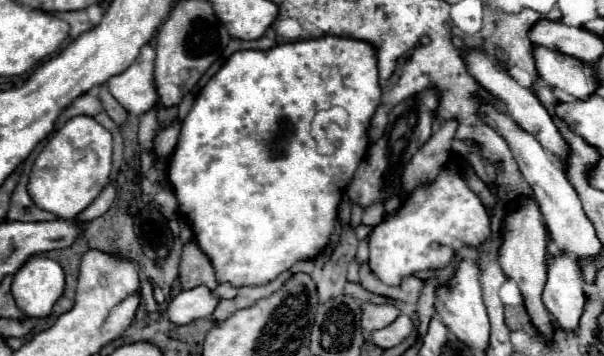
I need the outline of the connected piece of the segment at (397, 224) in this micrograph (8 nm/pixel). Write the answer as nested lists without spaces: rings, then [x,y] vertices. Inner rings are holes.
[[[454,156],[452,160],[448,160],[438,176],[430,182],[430,184],[420,184],[416,186],[402,202],[402,206],[386,220],[382,220],[380,224],[372,226],[372,232],[368,236],[368,250],[370,250],[370,258],[368,258],[368,266],[370,270],[380,278],[380,282],[384,282],[386,286],[400,286],[404,278],[412,276],[414,272],[420,270],[442,270],[446,268],[452,258],[454,258],[454,244],[462,242],[464,246],[470,248],[478,248],[480,244],[484,244],[486,240],[492,238],[492,230],[490,230],[490,220],[486,214],[484,204],[480,202],[478,194],[472,192],[466,184],[466,176],[464,176],[464,166],[466,160],[460,156]]]

